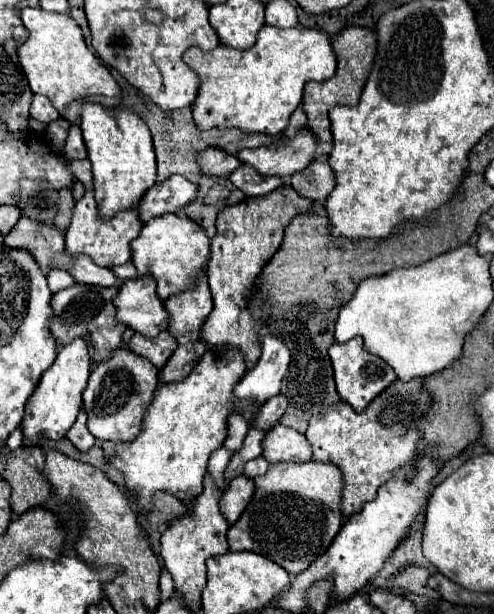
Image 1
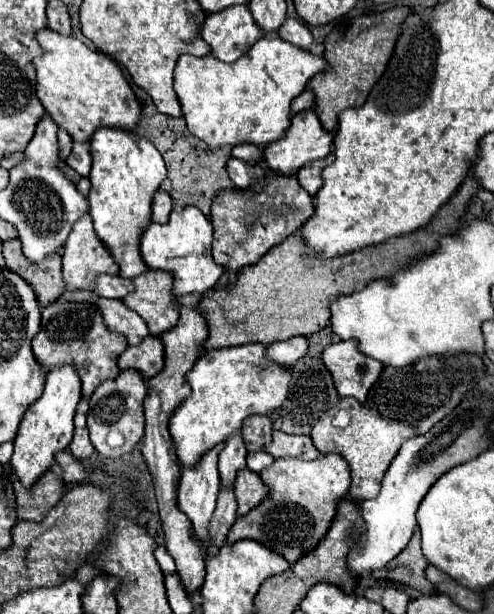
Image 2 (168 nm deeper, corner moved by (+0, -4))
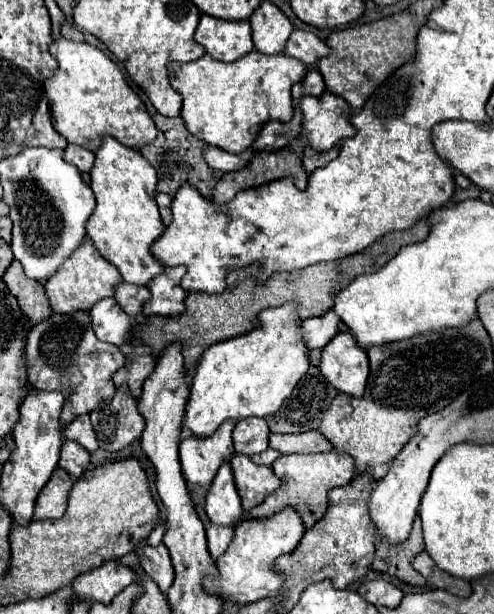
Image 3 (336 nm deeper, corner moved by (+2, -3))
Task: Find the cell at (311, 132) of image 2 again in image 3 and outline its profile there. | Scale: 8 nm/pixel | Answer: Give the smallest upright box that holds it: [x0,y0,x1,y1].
[300,91,356,151]

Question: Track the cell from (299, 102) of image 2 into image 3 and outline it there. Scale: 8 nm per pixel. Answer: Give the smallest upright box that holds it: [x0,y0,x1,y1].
[292,69,326,99]

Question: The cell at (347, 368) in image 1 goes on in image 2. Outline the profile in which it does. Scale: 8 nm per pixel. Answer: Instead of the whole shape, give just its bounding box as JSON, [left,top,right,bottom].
[322,340,384,402]

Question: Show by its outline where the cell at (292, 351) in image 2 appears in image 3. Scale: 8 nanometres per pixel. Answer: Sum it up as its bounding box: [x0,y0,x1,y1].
[302,309,340,349]

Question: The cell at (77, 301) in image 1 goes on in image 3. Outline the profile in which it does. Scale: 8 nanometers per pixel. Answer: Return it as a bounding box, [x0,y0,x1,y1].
[26,313,124,425]

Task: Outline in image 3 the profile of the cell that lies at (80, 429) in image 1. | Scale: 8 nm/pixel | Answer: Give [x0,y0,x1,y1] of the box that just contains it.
[64,415,98,453]

